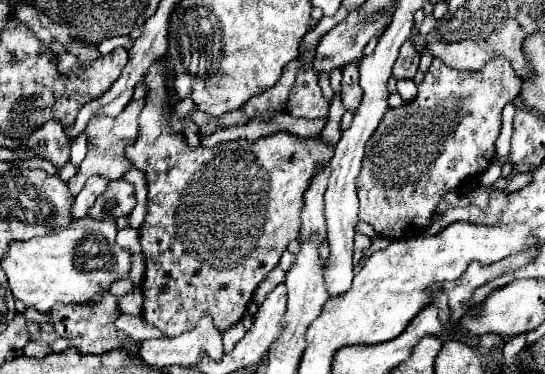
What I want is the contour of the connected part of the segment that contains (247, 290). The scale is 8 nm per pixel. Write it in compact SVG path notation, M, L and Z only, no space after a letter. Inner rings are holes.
M163 60L153 62L151 68L145 72L143 86L147 88L147 96L145 96L145 106L139 117L139 136L137 136L135 144L127 146L127 158L129 158L129 162L135 168L139 168L141 172L145 172L147 188L149 188L149 192L147 192L147 214L145 214L143 226L139 228L139 242L141 242L145 264L147 264L145 282L141 286L141 292L143 292L143 320L147 324L159 328L165 336L173 338L173 336L179 336L179 334L191 330L195 326L195 322L199 322L199 318L203 314L211 314L213 320L215 320L215 326L219 326L221 332L227 330L229 326L233 326L235 322L239 322L243 318L243 312L245 312L247 304L251 302L251 298L255 294L255 288L279 264L279 258L285 252L285 248L289 246L289 242L299 240L299 236L301 236L301 218L299 218L299 214L301 214L301 208L303 208L303 192L307 190L307 184L311 184L311 178L315 176L315 172L327 160L333 158L335 146L333 144L325 144L319 136L315 136L315 138L299 138L299 136L289 134L289 132L277 132L277 134L259 138L255 142L249 142L249 140L231 140L231 142L217 144L215 148L203 148L203 146L191 148L187 144L187 140L185 140L185 136L179 134L179 132L175 132L169 126L169 115L172 112L171 104L169 104L169 90L167 90L169 88L169 82L167 82L169 76L171 76L171 70L165 66Z

